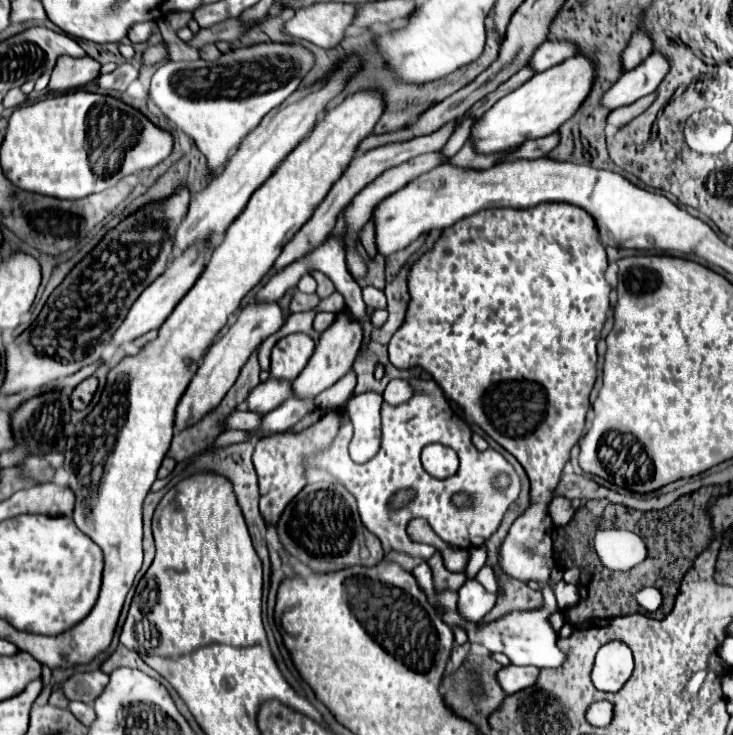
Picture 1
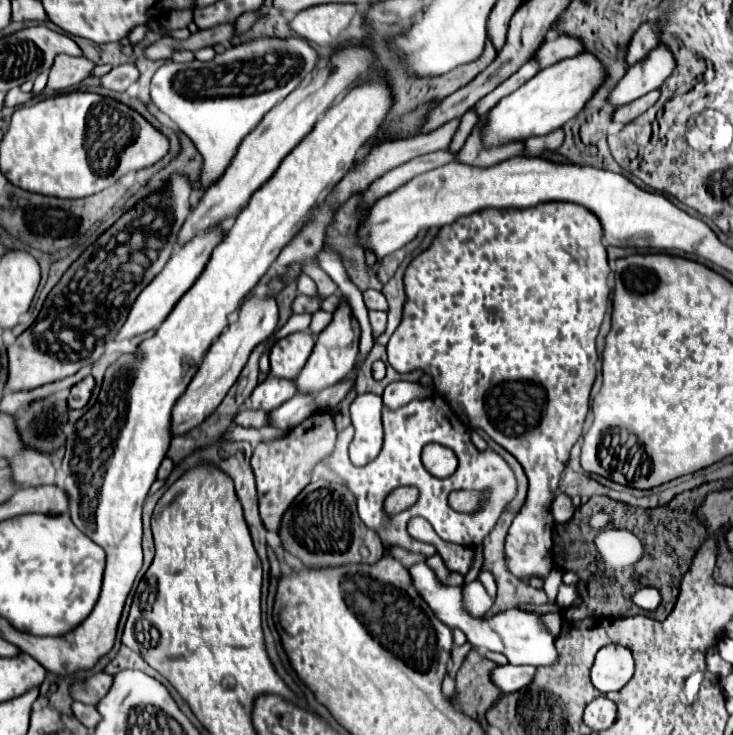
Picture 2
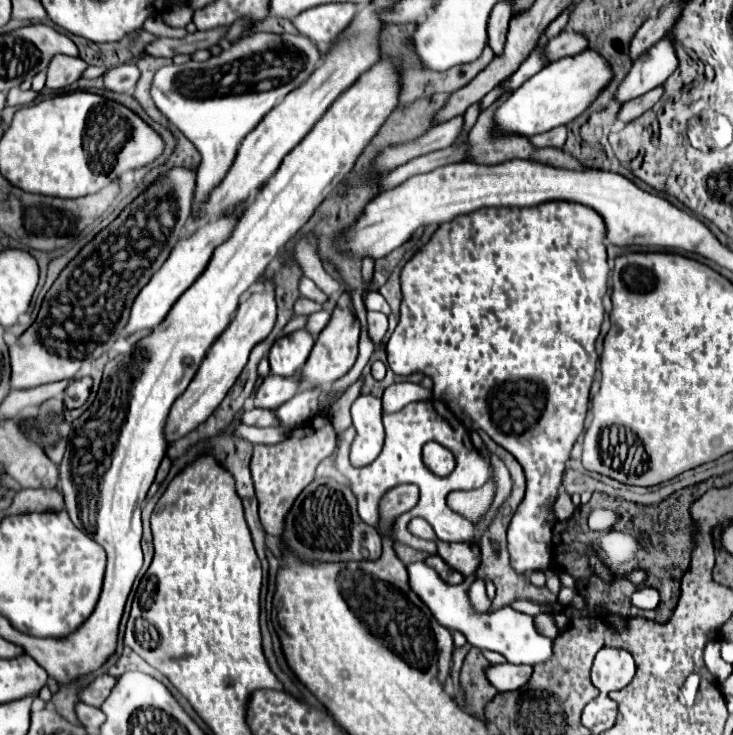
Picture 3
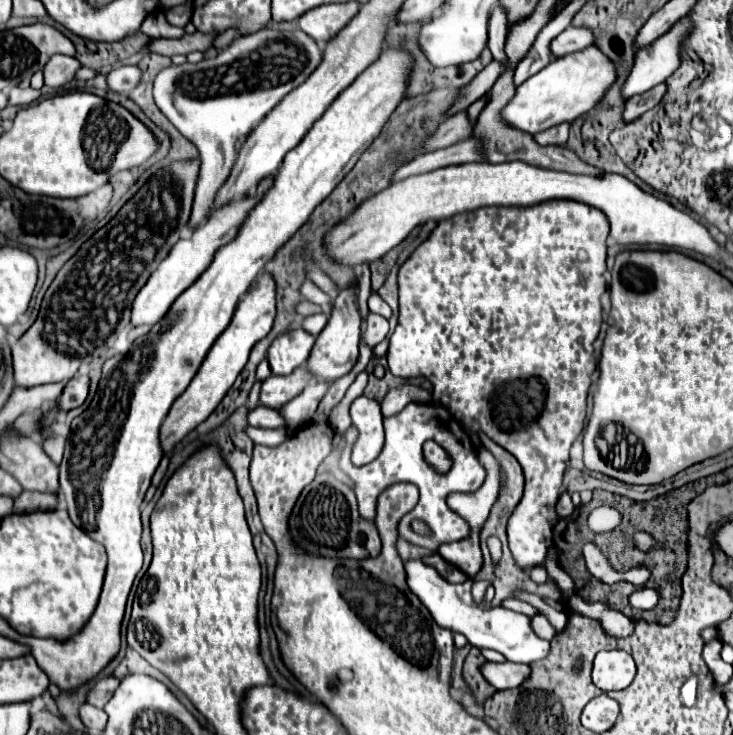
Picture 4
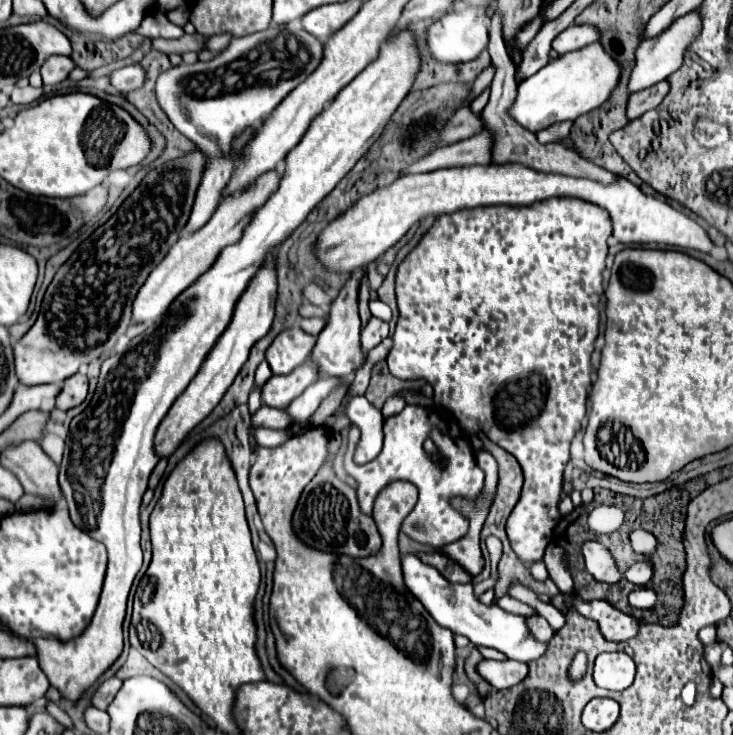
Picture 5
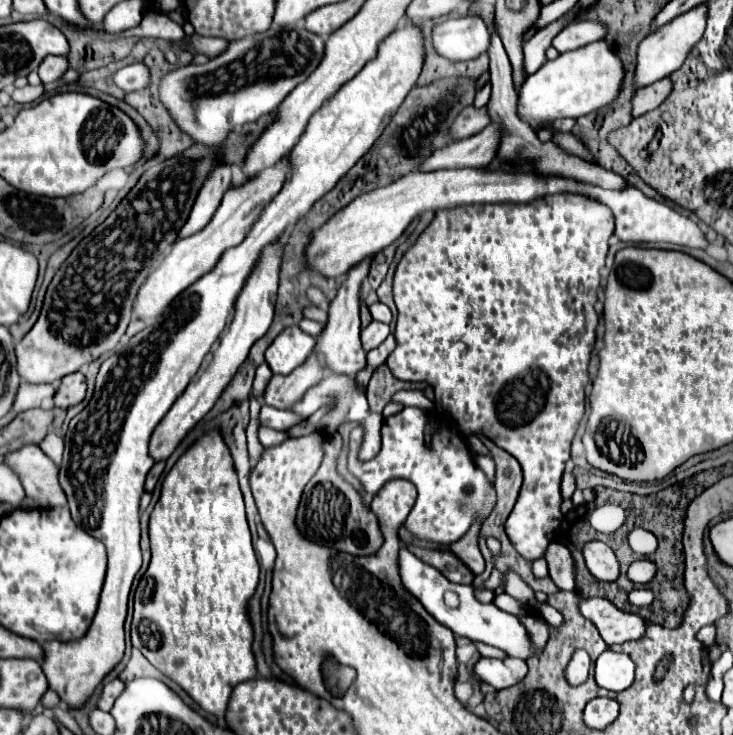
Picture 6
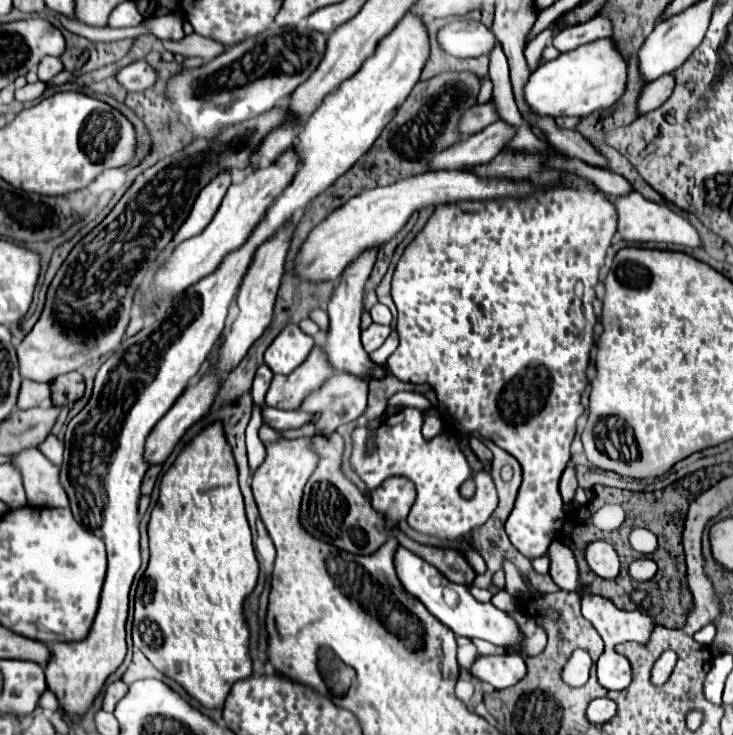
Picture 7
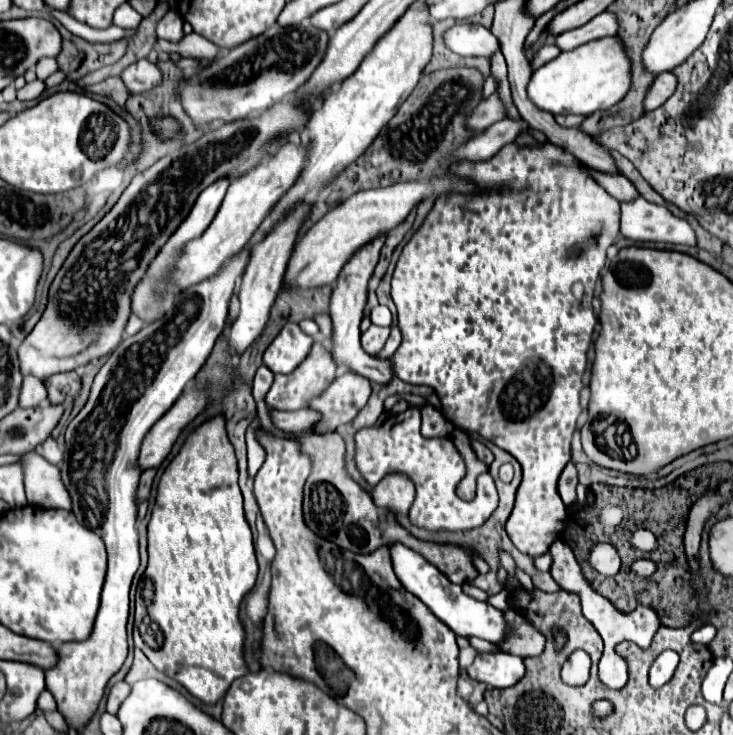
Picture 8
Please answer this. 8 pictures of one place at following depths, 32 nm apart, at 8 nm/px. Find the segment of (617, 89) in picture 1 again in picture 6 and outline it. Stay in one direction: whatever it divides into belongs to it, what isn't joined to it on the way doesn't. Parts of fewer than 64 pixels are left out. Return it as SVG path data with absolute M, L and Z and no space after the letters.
M700 4L692 10L688 10L684 16L678 16L670 24L662 26L658 32L646 36L638 46L638 64L636 64L636 72L634 72L634 88L636 90L644 88L644 86L654 84L654 82L670 76L672 72L676 72L684 64L692 46L704 34L704 22L706 22L706 8L704 8L704 4Z

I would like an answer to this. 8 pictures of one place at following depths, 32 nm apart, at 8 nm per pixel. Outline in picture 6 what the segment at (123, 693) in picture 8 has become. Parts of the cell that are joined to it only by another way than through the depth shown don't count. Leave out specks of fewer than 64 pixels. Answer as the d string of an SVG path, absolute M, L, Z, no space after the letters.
M114 678L114 680L110 680L110 682L106 682L104 686L102 686L102 692L100 692L100 698L98 698L98 708L100 710L110 710L112 708L112 704L114 704L114 700L118 698L118 694L122 692L122 688L124 688L124 682L122 680L118 680L118 678Z

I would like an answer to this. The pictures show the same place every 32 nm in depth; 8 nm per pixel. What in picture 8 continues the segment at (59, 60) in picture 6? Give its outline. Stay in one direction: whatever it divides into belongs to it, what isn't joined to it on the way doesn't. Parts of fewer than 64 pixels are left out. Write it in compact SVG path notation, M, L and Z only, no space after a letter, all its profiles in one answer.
M44 58L44 60L40 60L38 66L36 66L36 74L38 74L40 80L46 80L46 78L48 78L50 74L54 74L54 72L58 72L58 62L56 62L56 58Z

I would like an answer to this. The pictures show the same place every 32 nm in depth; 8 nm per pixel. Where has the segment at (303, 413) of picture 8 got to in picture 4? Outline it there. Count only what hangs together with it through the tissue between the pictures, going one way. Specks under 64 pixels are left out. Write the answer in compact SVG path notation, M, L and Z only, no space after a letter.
M264 406L250 410L246 420L248 420L250 426L260 426L260 428L280 428L280 426L284 426L282 416L276 410L264 408Z

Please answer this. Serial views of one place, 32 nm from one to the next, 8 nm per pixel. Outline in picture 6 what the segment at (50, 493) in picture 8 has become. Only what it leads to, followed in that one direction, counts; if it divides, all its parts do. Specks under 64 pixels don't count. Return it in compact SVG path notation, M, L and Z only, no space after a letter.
M24 444L22 450L4 454L4 464L18 474L26 496L32 496L42 508L66 504L66 496L58 484L58 466L44 456L40 446Z

